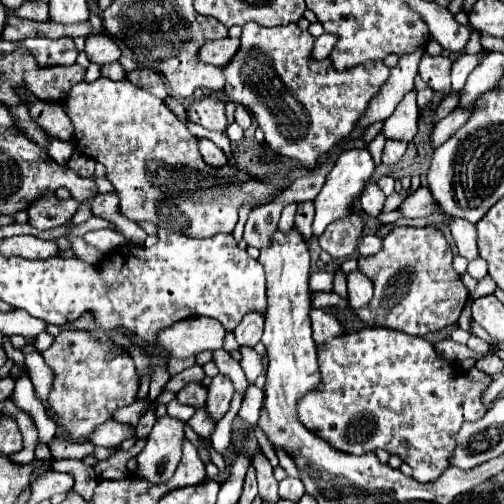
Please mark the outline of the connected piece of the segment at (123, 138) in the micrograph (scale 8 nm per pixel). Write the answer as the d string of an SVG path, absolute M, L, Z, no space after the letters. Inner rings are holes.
M99 78L93 84L75 84L63 100L63 108L75 126L77 150L107 168L107 180L115 186L115 192L119 194L119 208L129 220L149 220L157 226L189 234L189 238L207 238L219 232L233 232L239 204L235 204L231 198L223 198L223 194L215 188L199 188L193 192L193 178L197 182L209 182L215 170L205 166L197 136L193 136L187 126L177 120L177 116L163 104L163 100L133 86L129 80L113 82L109 78Z

